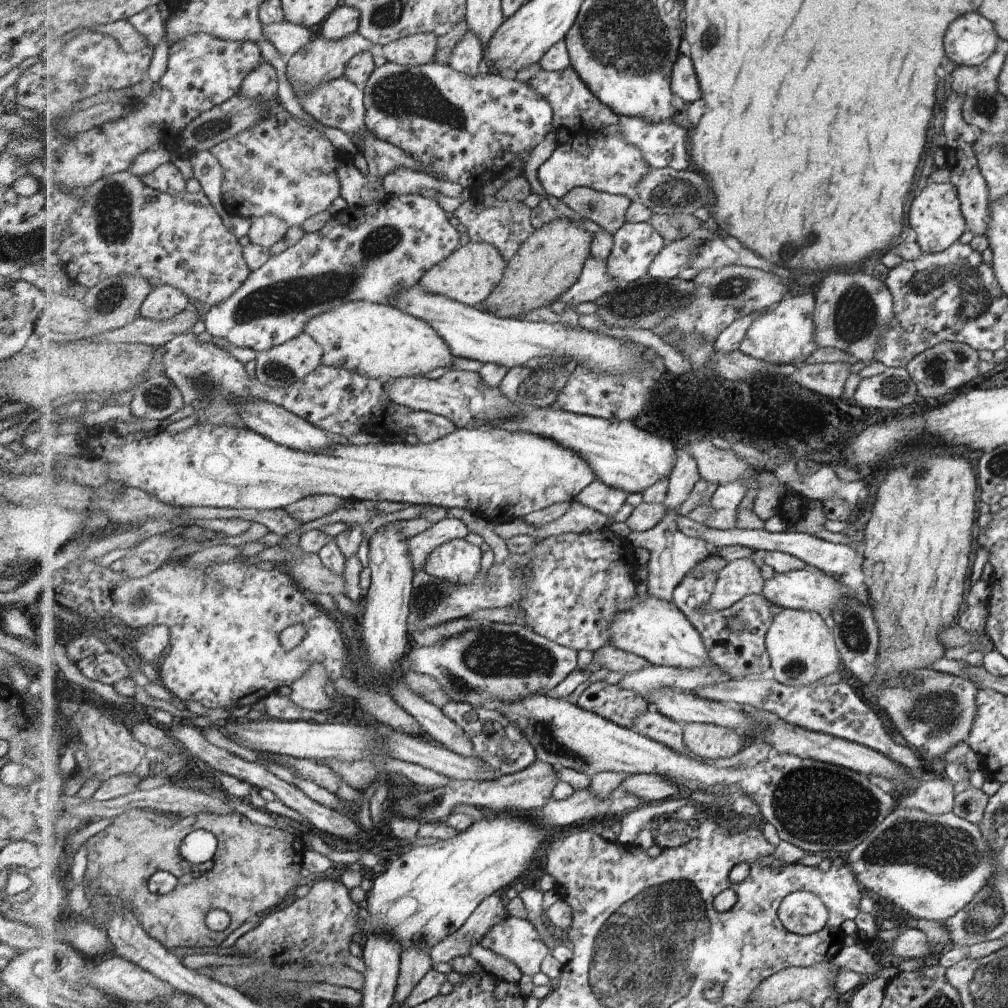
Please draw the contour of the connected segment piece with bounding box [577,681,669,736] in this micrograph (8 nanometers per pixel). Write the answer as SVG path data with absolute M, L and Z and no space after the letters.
M595 681L589 685L578 698L577 704L585 710L599 713L602 717L607 720L622 726L623 728L631 729L637 728L639 732L643 734L663 734L665 736L665 730L667 730L667 724L669 720L663 716L659 711L649 712L649 703L646 697L638 695L633 690L627 690L621 688L621 686L609 684L605 681Z

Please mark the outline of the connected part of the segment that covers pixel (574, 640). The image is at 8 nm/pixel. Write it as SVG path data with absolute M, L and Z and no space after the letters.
M608 529L541 539L530 552L533 574L529 592L520 604L528 626L549 640L579 652L594 652L609 645L614 612L629 610L627 604L637 594L638 580L634 579L633 571L638 570L639 564L633 549L627 537L616 536Z

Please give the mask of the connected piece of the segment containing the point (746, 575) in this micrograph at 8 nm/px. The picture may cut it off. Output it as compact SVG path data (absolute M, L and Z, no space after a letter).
M751 558L728 562L719 572L709 604L705 604L707 612L731 608L749 594L763 595L766 580L763 580L760 568Z

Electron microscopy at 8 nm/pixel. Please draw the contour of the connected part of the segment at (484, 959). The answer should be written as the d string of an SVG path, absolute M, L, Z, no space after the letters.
M482 945L471 946L468 955L474 961L479 962L487 972L501 978L501 980L518 982L520 978L521 970L518 965L490 948Z

